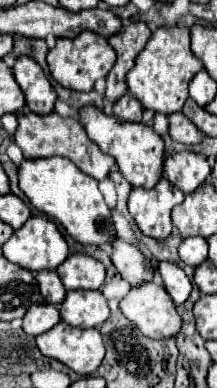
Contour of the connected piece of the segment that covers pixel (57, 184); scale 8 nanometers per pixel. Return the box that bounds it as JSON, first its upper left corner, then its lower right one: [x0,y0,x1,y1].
[18,157,116,245]

